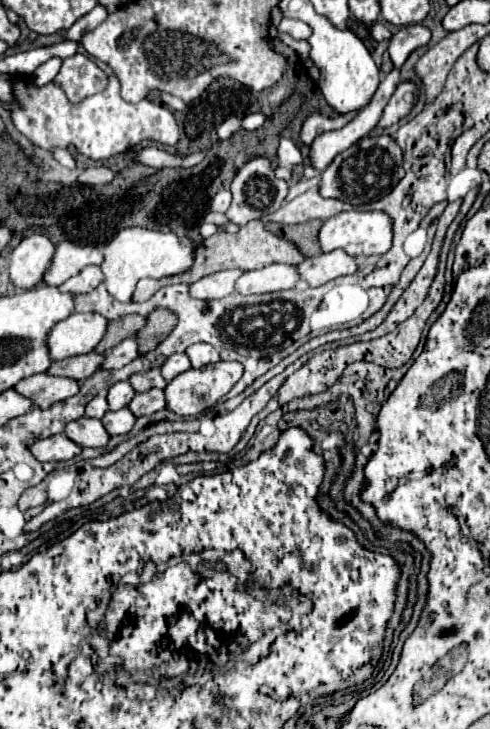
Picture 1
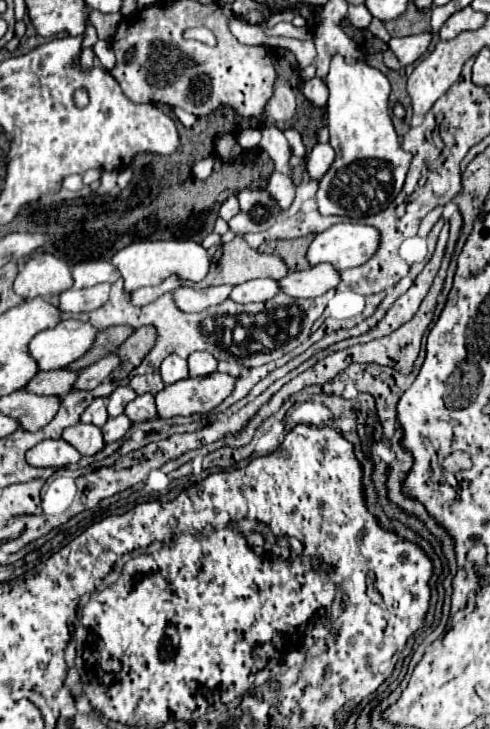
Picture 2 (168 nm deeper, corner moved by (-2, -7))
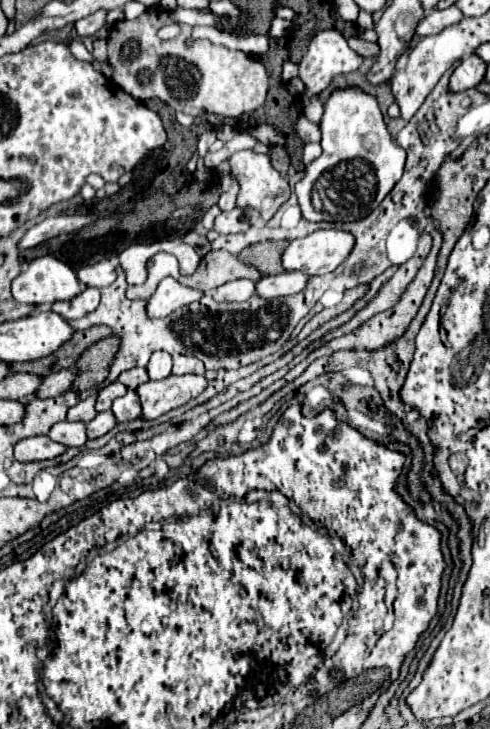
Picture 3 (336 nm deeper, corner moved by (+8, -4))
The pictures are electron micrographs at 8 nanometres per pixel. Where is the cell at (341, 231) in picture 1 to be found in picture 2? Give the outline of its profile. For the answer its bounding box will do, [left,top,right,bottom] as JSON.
[306,223,378,271]

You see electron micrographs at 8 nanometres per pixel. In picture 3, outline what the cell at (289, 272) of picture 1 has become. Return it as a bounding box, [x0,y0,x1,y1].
[214,280,256,302]

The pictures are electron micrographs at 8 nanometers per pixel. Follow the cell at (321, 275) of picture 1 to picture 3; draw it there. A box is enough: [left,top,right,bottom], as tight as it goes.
[256,272,308,298]

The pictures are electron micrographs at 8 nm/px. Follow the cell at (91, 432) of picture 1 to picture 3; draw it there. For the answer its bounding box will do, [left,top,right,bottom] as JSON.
[48,422,88,446]

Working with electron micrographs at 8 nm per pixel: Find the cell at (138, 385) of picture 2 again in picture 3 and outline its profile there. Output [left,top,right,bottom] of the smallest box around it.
[118,368,150,390]

